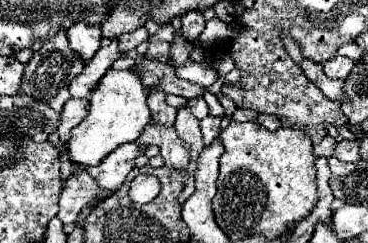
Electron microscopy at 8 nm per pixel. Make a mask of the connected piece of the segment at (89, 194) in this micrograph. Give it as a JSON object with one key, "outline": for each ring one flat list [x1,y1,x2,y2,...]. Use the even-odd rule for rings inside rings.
{"outline":[[76,170,72,178,64,182,64,188,60,194,58,218,64,224,74,224,78,220,78,214,86,206,90,206,90,202,102,200,106,196,110,194,102,194,102,190,98,190,98,184,94,182,94,178,90,178,86,170]]}

